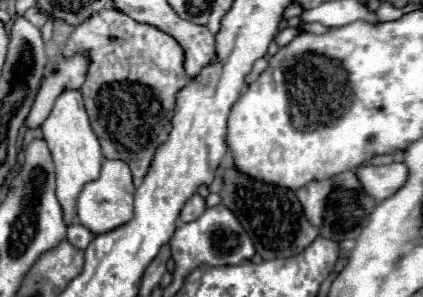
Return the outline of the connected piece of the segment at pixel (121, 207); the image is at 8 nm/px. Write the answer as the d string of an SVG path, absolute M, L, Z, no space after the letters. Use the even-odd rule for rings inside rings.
M104 160L98 180L88 182L78 196L78 220L82 226L88 226L92 232L108 232L116 226L122 226L132 218L134 208L134 180L130 166L124 160Z

